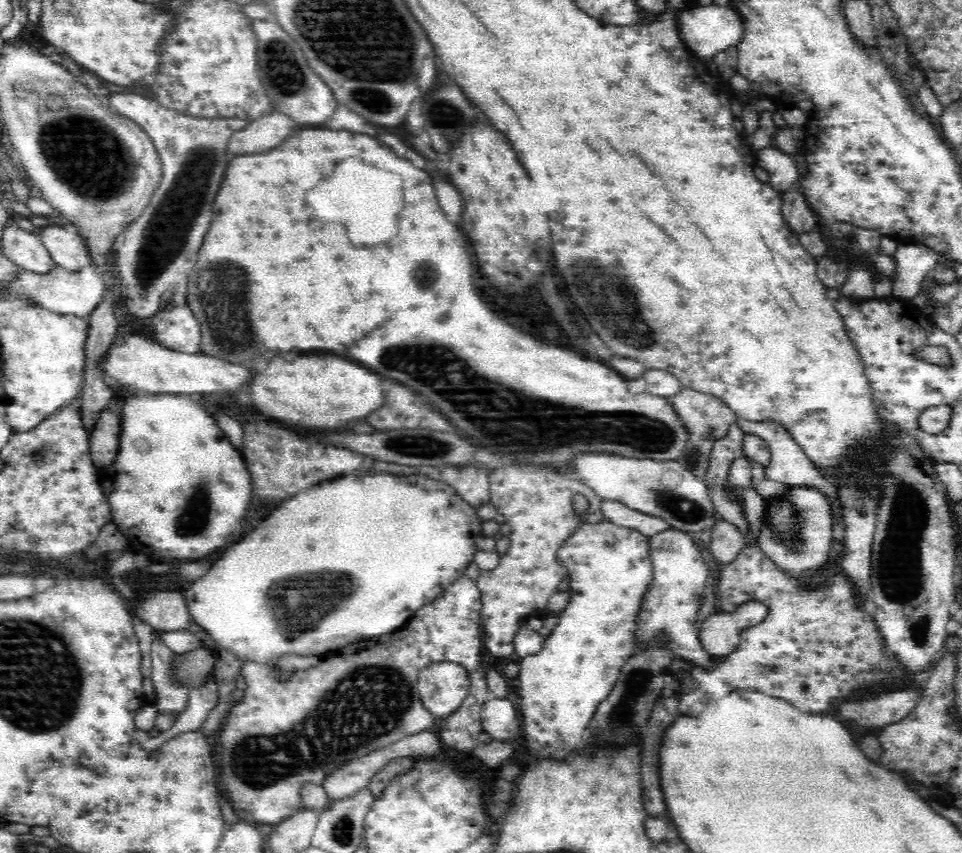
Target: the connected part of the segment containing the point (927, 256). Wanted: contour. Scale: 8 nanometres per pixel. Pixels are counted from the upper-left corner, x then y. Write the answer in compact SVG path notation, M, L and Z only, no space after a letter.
M903 241L893 253L899 266L899 276L893 283L891 300L911 302L919 294L919 282L927 270L936 264L936 253L921 244Z

